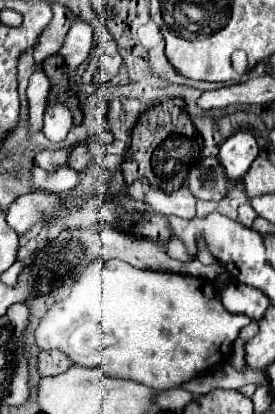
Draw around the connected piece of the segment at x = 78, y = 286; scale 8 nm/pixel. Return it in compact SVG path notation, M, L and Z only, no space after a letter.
M110 259L90 263L72 283L70 295L50 307L36 329L36 345L40 349L56 347L76 365L100 367L110 377L130 379L156 391L166 391L218 363L224 363L230 357L238 333L248 325L250 317L244 313L230 313L210 281L190 275L142 271L124 261Z

